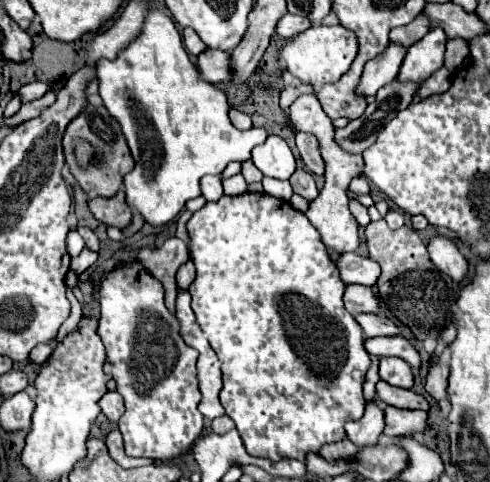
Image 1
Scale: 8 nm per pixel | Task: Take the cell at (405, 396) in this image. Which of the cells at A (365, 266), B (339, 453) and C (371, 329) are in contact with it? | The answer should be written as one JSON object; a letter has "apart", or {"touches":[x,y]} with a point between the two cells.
{"A":"apart","B":"apart","C":"apart"}

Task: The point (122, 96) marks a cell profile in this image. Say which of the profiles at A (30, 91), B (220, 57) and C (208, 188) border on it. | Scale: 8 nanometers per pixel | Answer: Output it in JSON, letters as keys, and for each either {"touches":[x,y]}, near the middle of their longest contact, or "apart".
{"A":"apart","B":{"touches":[202,77]},"C":{"touches":[202,177]}}

